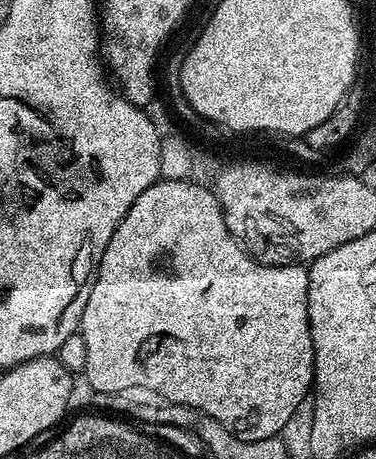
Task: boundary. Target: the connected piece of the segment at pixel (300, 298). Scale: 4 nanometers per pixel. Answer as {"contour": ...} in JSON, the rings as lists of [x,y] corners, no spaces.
{"contour":[[[166,179],[154,182],[148,188],[144,188],[144,192],[140,192],[140,196],[136,196],[136,204],[132,204],[132,208],[128,208],[128,212],[124,216],[124,220],[120,220],[120,224],[116,228],[116,232],[112,232],[112,240],[108,240],[108,248],[104,248],[104,252],[97,259],[96,273],[94,281],[90,283],[90,295],[88,296],[88,304],[84,304],[84,312],[82,313],[82,321],[80,323],[80,333],[84,336],[84,345],[88,348],[88,364],[84,371],[84,378],[90,381],[89,389],[91,391],[99,390],[105,394],[121,395],[123,392],[138,392],[134,390],[151,390],[151,395],[157,396],[159,399],[175,402],[181,406],[191,406],[194,410],[204,412],[208,416],[212,416],[212,420],[219,422],[228,432],[232,432],[240,440],[264,440],[281,435],[282,429],[290,422],[290,417],[297,412],[302,406],[302,401],[306,398],[306,393],[311,393],[314,385],[314,349],[312,348],[312,332],[308,324],[308,269],[305,265],[295,264],[292,266],[268,266],[264,262],[259,262],[257,258],[250,257],[243,250],[241,244],[232,236],[232,232],[228,228],[228,224],[224,220],[224,212],[222,206],[218,202],[218,195],[213,189],[210,190],[206,186],[201,186],[202,182],[198,180],[184,179]]]}

